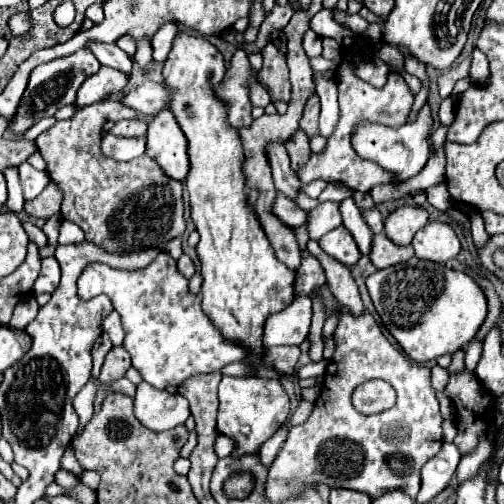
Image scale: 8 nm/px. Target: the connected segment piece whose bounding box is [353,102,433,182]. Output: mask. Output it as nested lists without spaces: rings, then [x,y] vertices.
[[[425,102],[423,108],[419,110],[415,122],[411,122],[411,124],[405,124],[405,126],[399,126],[399,128],[385,128],[385,126],[379,126],[379,124],[365,122],[365,124],[357,126],[357,132],[353,132],[353,146],[365,158],[375,158],[377,164],[389,166],[389,170],[397,176],[397,182],[403,182],[403,180],[415,176],[425,166],[425,162],[429,158],[427,138],[431,134],[431,126],[433,126],[431,108]]]

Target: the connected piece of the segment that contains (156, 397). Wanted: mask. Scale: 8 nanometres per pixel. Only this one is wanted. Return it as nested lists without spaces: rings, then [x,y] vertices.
[[[141,382],[135,392],[135,416],[145,428],[165,432],[189,418],[189,404],[181,394],[155,390],[147,382]]]

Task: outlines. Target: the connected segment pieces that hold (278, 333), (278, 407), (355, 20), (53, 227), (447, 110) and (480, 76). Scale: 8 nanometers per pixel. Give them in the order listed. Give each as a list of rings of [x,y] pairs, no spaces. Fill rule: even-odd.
[[[297,296],[283,312],[273,312],[263,330],[263,344],[267,348],[281,346],[281,344],[293,344],[299,346],[311,326],[311,298]]]
[[[223,376],[223,380],[219,382],[219,412],[217,412],[217,430],[229,438],[233,438],[237,442],[237,448],[233,452],[235,456],[243,456],[249,452],[259,452],[259,446],[269,440],[281,426],[283,422],[287,422],[289,418],[289,396],[285,392],[285,388],[281,386],[279,380],[265,380],[265,378],[231,378],[231,376]],[[249,426],[249,434],[243,434],[243,428]]]
[[[335,8],[335,20],[337,20],[337,22],[347,24],[347,28],[351,28],[355,34],[363,34],[363,30],[367,30],[367,28],[371,26],[371,24],[369,24],[365,18],[361,18],[359,14],[347,16],[345,12],[339,12],[337,8]]]
[[[57,214],[57,216],[53,216],[53,218],[49,218],[49,220],[45,222],[45,226],[43,226],[43,232],[45,232],[45,234],[47,234],[47,238],[49,238],[49,248],[43,248],[43,250],[41,250],[41,258],[45,258],[45,256],[51,256],[51,254],[55,252],[59,224],[61,224],[61,216],[59,216],[59,214]]]
[[[449,96],[441,102],[441,108],[439,108],[439,122],[441,126],[449,126],[455,118],[455,100]]]
[[[473,48],[471,56],[471,70],[469,70],[471,80],[475,80],[477,84],[483,84],[489,76],[489,64],[485,54],[479,48]]]

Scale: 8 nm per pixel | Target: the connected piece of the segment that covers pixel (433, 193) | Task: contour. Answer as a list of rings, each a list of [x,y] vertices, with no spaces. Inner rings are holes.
[[[441,182],[441,184],[437,184],[437,186],[427,188],[427,190],[425,190],[425,194],[427,194],[427,202],[437,208],[437,210],[445,212],[451,207],[452,200],[449,198],[449,192],[447,192],[445,182]]]

